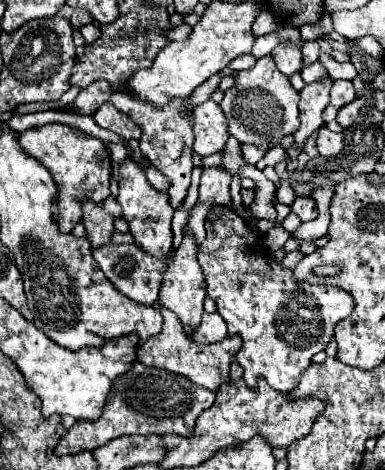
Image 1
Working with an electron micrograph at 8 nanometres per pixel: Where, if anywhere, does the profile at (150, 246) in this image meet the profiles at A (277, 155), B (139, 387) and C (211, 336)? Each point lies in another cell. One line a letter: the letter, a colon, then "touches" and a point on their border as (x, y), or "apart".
A: apart
B: apart
C: apart

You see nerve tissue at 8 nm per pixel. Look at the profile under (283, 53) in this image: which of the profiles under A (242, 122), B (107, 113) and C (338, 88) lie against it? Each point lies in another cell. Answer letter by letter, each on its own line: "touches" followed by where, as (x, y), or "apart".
A: touches (278, 68)
B: apart
C: apart

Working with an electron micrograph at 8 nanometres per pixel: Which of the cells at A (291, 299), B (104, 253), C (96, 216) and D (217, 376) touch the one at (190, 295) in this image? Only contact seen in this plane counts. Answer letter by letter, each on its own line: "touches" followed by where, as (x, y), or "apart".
A: touches (201, 270)
B: touches (160, 284)
C: apart
D: touches (178, 319)

